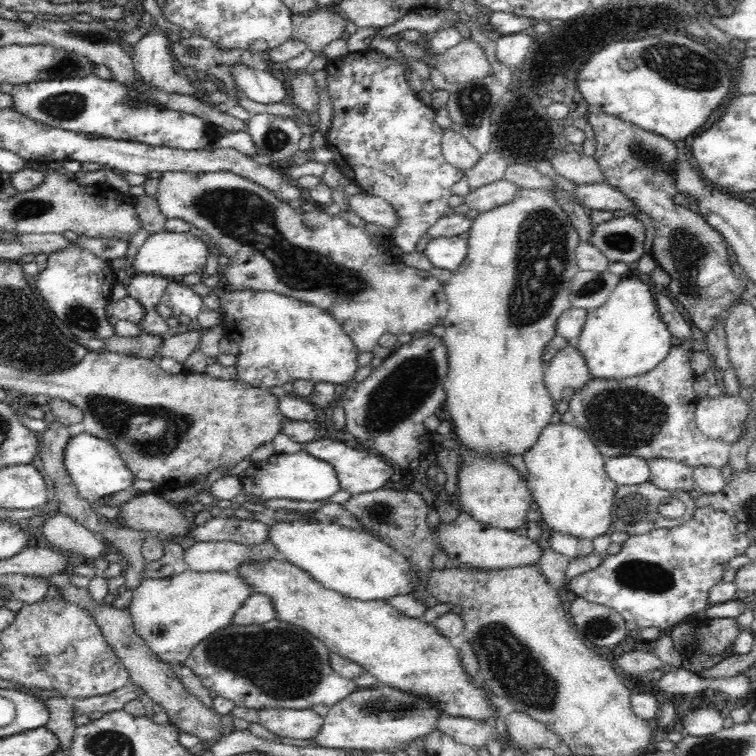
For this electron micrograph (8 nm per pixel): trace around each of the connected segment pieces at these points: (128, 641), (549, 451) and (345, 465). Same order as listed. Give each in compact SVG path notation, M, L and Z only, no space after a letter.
M58 573L47 578L49 586L61 589L60 594L73 603L80 603L82 607L92 607L92 613L96 615L96 621L101 625L102 634L105 635L110 647L118 658L121 659L129 670L130 683L142 687L143 691L154 701L160 704L168 713L169 723L178 727L181 733L195 734L200 740L210 740L222 736L222 716L212 708L208 708L197 697L188 693L184 684L176 677L173 669L164 661L161 661L154 651L146 645L142 637L134 630L133 618L126 608L118 609L113 605L99 604L92 599L88 589L80 589L70 583L70 574Z
M555 419L544 427L537 444L525 455L524 461L529 473L527 488L540 507L540 522L546 523L551 532L593 540L612 531L611 514L618 485L607 476L605 460L589 435L572 422Z
M335 438L307 443L304 451L314 458L328 462L338 474L341 489L352 496L384 489L384 486L387 486L386 483L394 476L394 468L390 463L386 464L380 455L366 451L359 452L356 448L343 444L342 441L337 442Z

